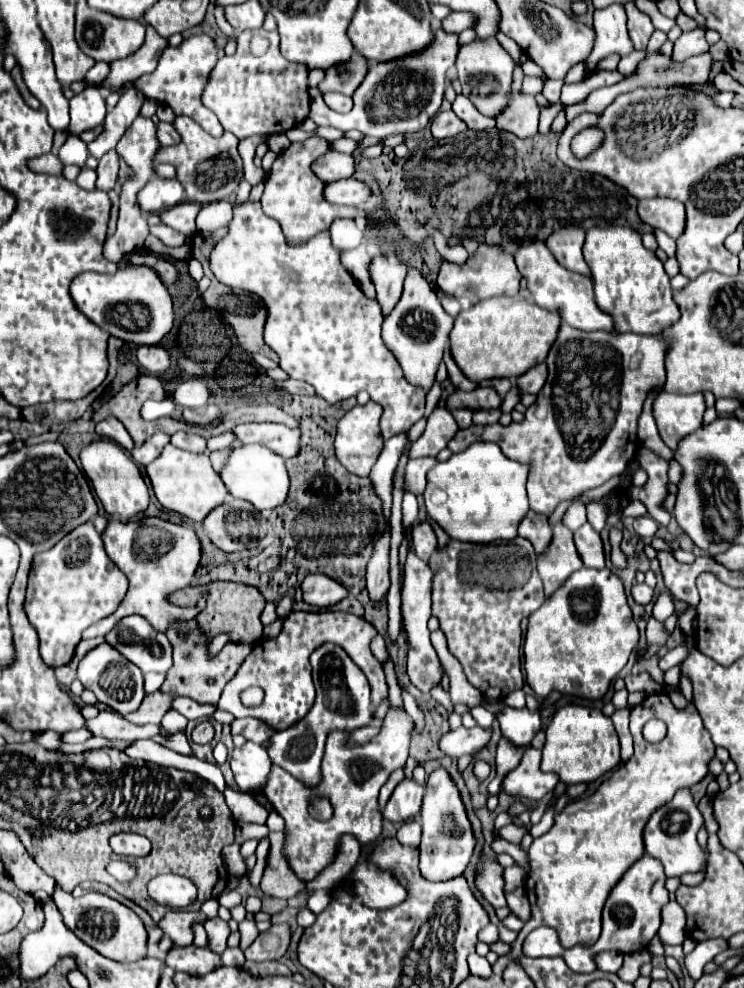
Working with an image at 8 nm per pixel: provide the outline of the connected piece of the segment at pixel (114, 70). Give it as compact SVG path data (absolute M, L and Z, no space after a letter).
M146 26L146 42L142 44L142 48L136 50L136 54L130 54L130 58L116 60L110 64L110 72L102 82L102 90L122 92L128 82L136 82L136 78L150 74L156 68L158 58L166 46L168 42L158 36L150 26Z

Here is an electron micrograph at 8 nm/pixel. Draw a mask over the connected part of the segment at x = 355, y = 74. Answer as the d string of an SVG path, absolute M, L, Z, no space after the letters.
M354 52L348 62L342 62L324 70L324 80L318 84L318 90L322 94L342 92L342 94L352 96L352 92L364 80L366 70L368 70L368 60L362 54Z

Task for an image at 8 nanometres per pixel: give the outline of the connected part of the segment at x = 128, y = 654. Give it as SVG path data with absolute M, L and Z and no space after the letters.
M142 616L122 618L104 640L114 646L124 658L136 664L144 674L166 674L172 666L172 646L166 634L154 630Z

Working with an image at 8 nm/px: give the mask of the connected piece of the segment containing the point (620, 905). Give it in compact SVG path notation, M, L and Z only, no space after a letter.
M644 854L640 860L636 860L624 872L624 876L616 882L616 886L612 888L612 892L604 904L600 938L592 946L578 944L578 946L562 952L562 958L566 960L568 968L574 972L594 972L596 970L594 958L600 952L614 950L620 954L628 954L628 952L644 950L648 946L648 942L652 940L652 936L658 932L662 906L668 902L668 890L664 886L664 880L666 880L666 874L664 874L660 862L656 862L656 858L652 858L650 854Z

